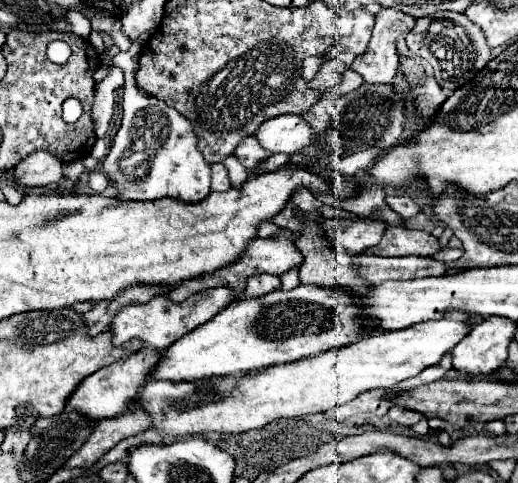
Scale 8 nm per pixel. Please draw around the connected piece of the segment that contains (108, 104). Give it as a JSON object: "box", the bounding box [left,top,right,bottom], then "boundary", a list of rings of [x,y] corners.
{"box":[92,54,124,138],"boundary":[[[104,54],[100,60],[102,60],[102,66],[110,68],[110,74],[102,82],[96,84],[96,100],[92,104],[92,118],[96,124],[96,136],[104,138],[104,134],[108,130],[108,122],[112,118],[112,110],[114,110],[114,92],[116,92],[116,88],[122,86],[124,74],[120,68],[112,66]]]}

